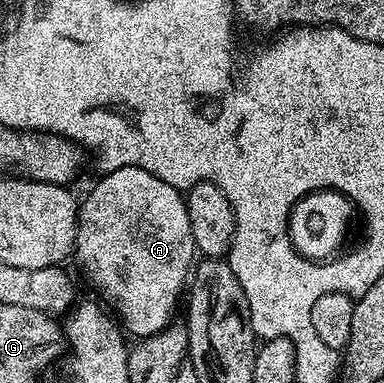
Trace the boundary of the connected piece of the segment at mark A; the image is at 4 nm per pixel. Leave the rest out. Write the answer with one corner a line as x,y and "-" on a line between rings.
121,167
107,171
101,178
87,193
86,200
81,200
73,254
78,257
78,263
82,266
83,273
90,278
91,285
106,298
105,306
117,316
121,326
129,334
131,331
134,337
155,335
169,327
175,318
174,310
177,307
179,310
196,259
185,198
180,194
179,188
160,181
160,177
152,177
152,173
139,167

